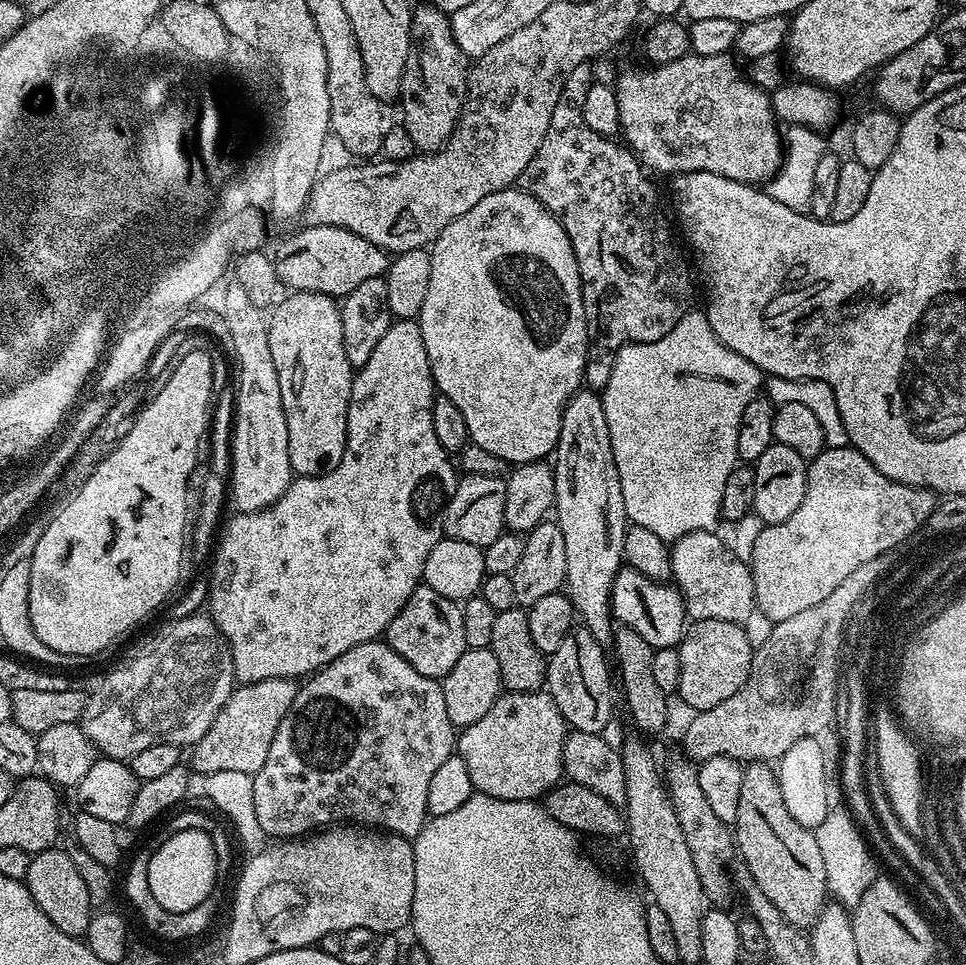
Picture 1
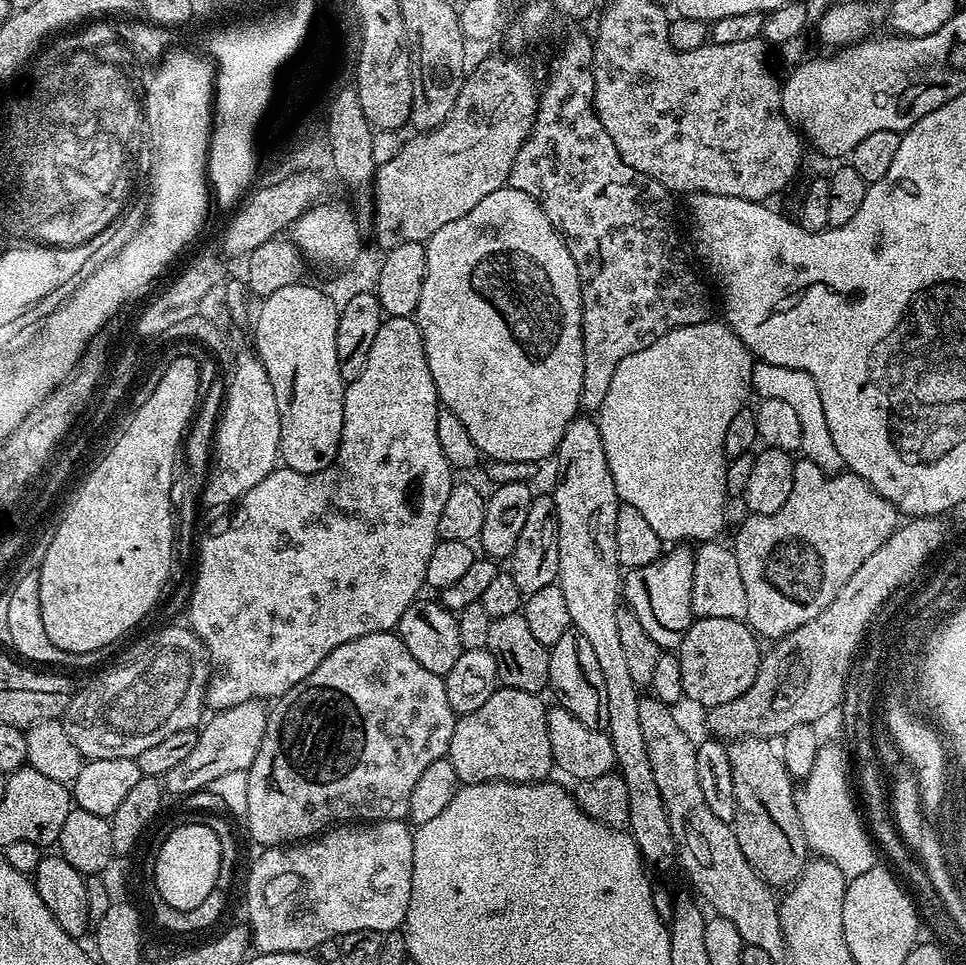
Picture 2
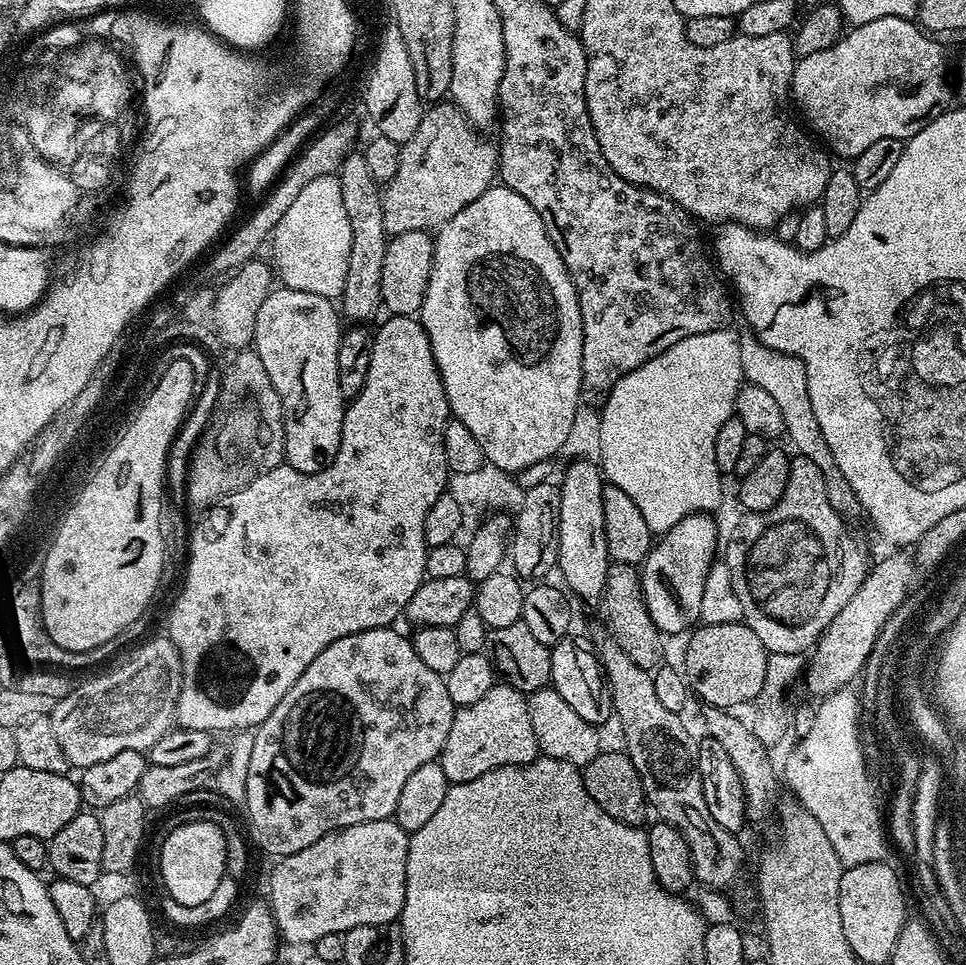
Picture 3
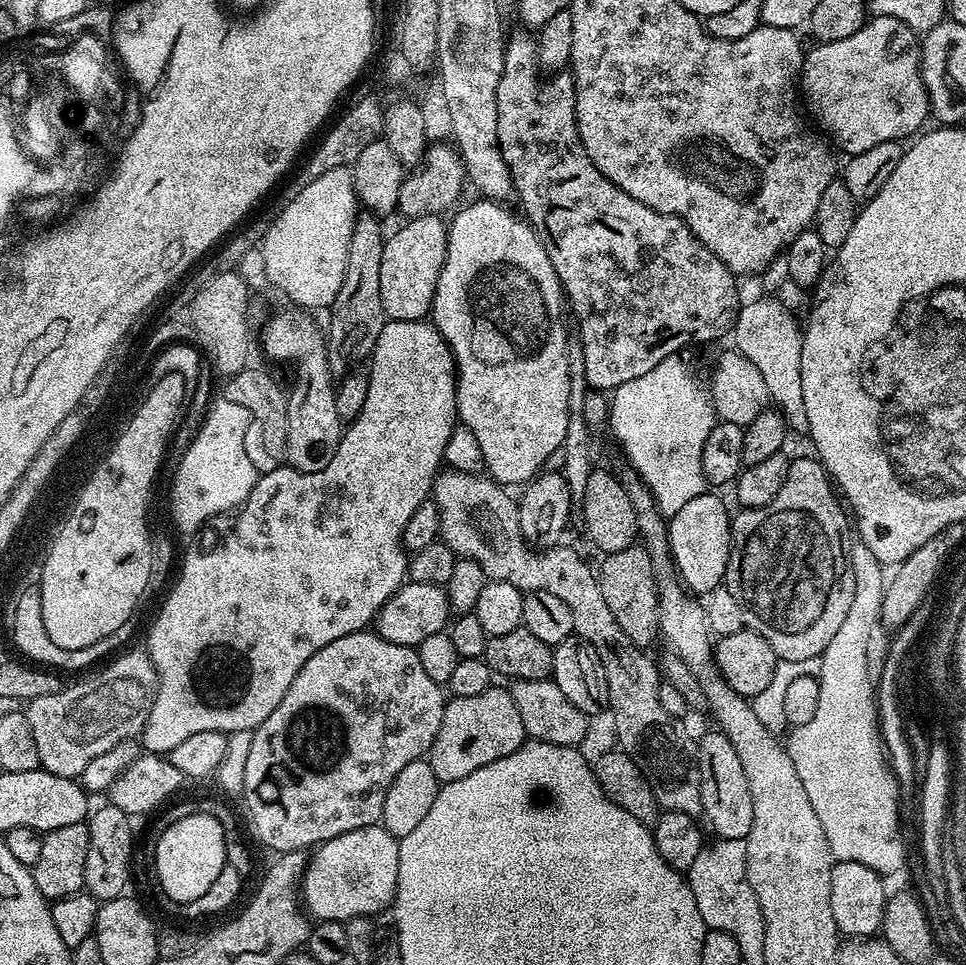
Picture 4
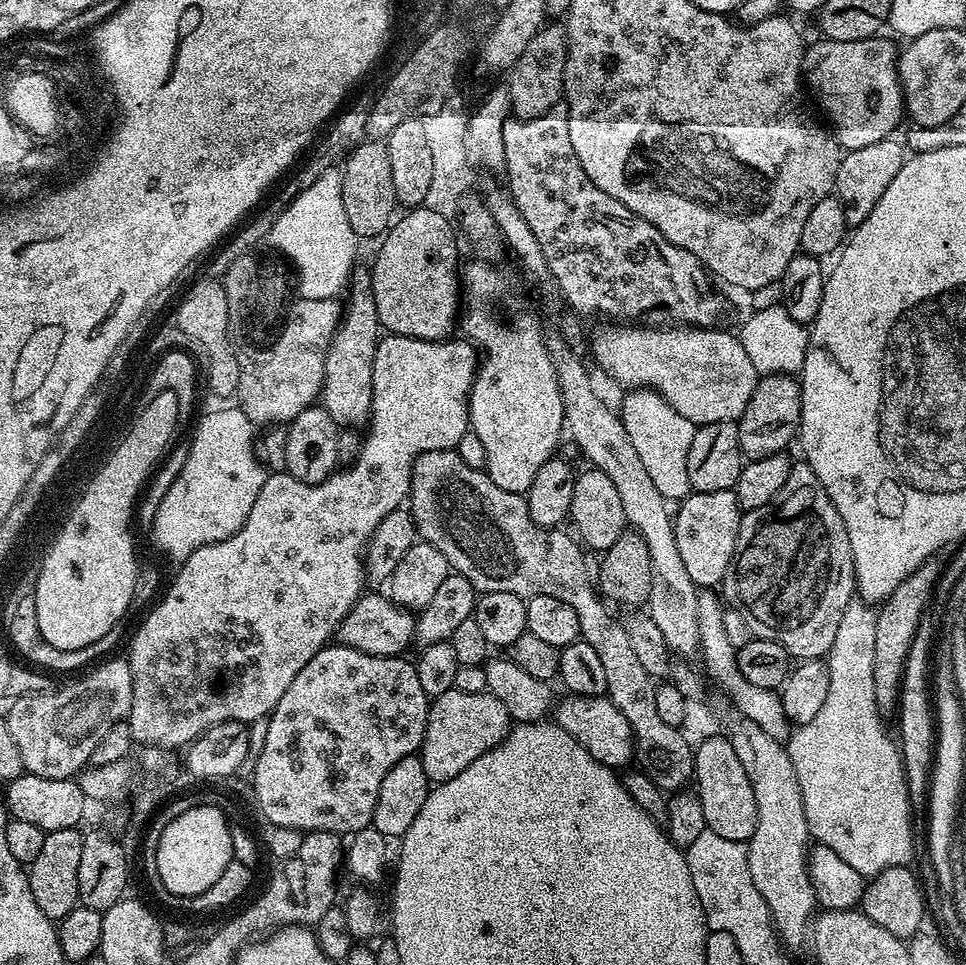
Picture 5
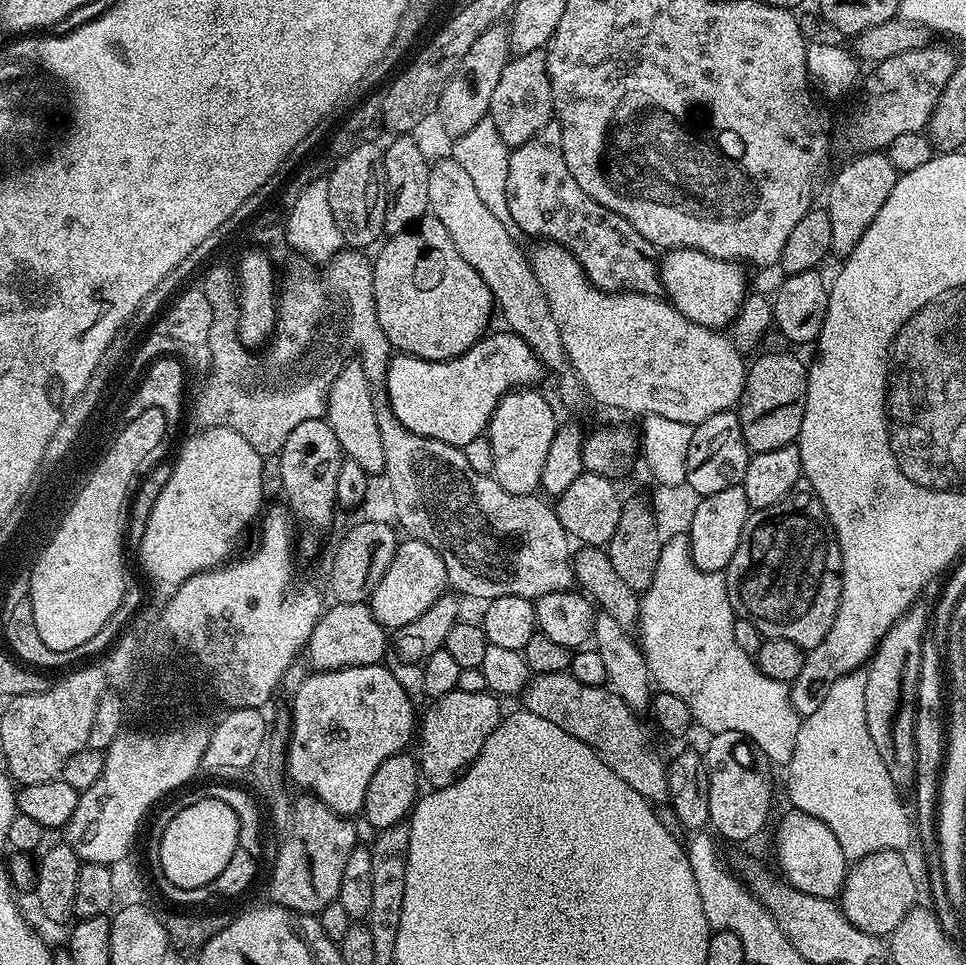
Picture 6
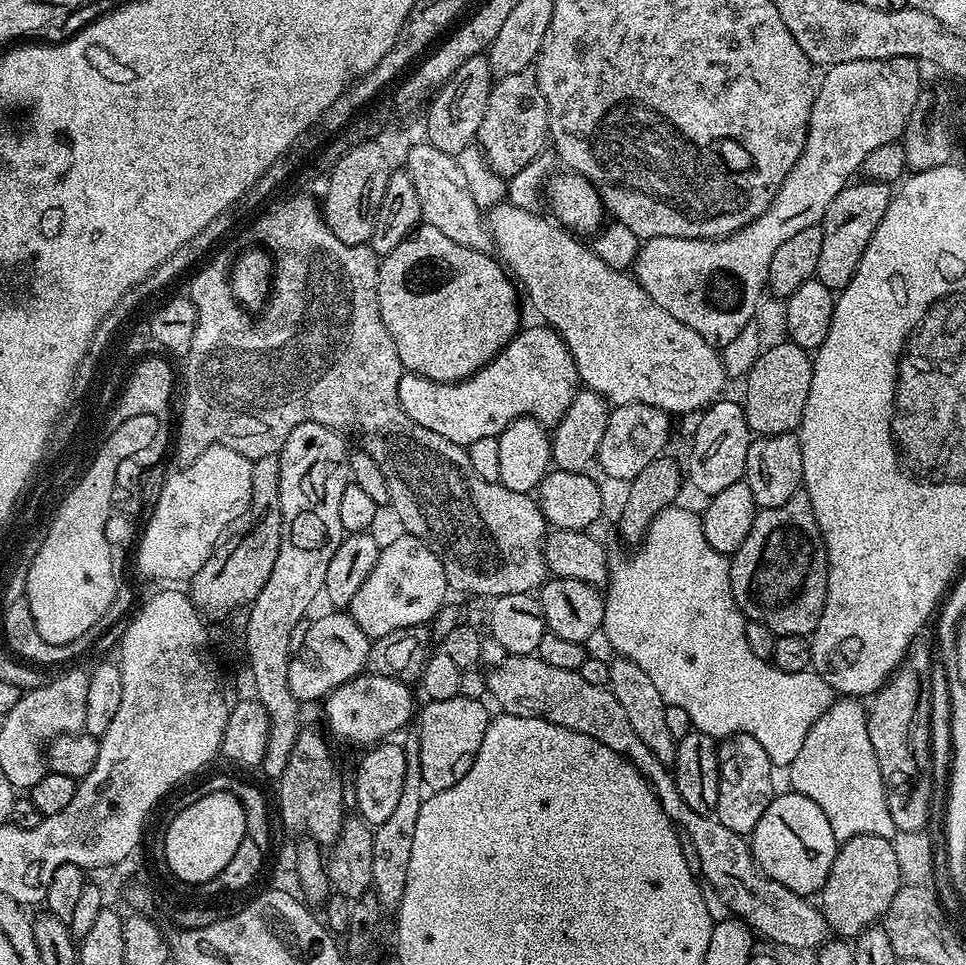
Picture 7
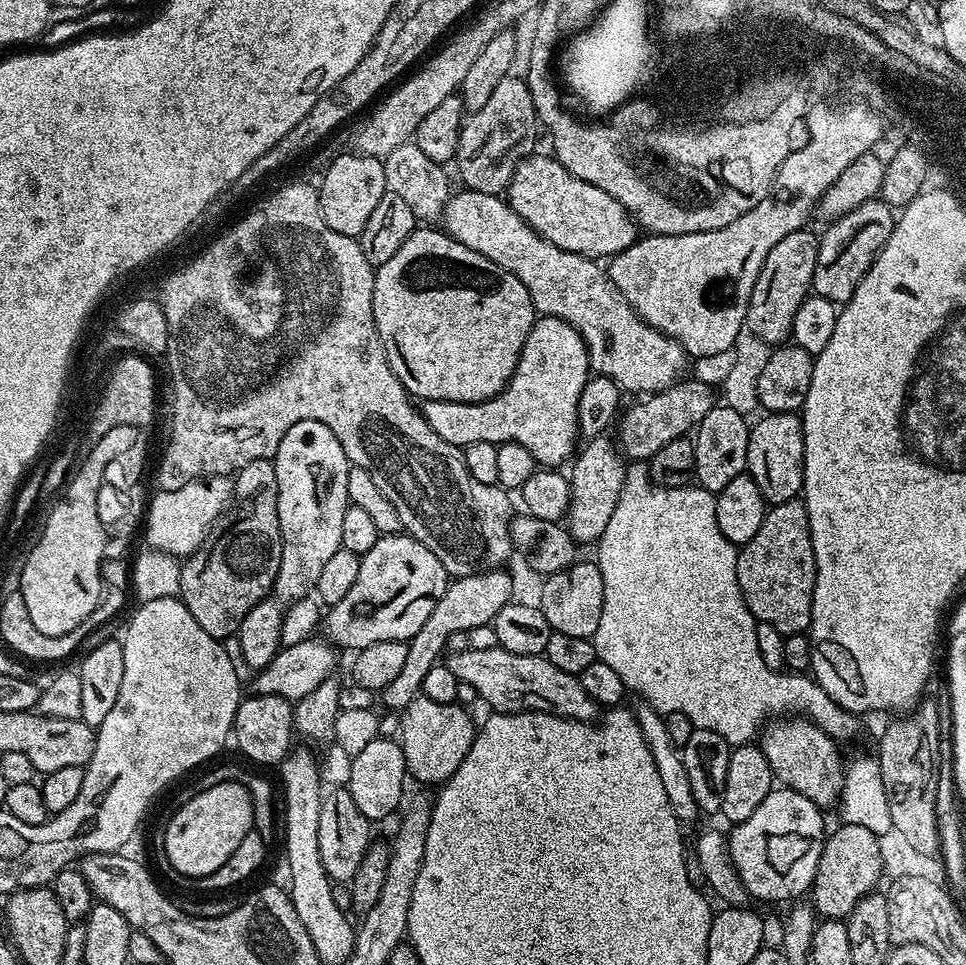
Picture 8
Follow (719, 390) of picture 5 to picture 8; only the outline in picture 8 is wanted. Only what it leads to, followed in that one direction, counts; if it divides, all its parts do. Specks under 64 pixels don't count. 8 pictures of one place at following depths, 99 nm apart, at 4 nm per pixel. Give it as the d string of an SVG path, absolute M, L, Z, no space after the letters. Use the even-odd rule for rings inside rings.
M460 190L458 193L457 191L448 199L442 215L443 222L443 231L453 236L458 242L462 242L462 246L470 246L470 250L482 254L482 258L490 258L494 266L502 266L502 270L514 274L514 278L518 278L518 282L526 286L532 305L540 316L562 318L562 322L578 330L588 351L589 369L595 375L610 378L625 393L642 392L640 394L666 391L685 375L684 367L686 369L689 367L690 357L677 340L649 326L629 306L626 298L622 298L622 294L608 279L607 271L597 261L591 260L588 256L570 254L570 250L560 250L558 246L554 246L554 242L546 242L546 238L538 235L508 205L507 199L481 192Z

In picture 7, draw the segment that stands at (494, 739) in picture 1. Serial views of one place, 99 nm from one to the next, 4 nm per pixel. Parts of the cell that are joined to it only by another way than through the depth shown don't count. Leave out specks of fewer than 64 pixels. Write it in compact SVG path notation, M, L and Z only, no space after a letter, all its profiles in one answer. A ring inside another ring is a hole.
M458 695L445 700L428 700L425 708L418 712L420 724L416 728L419 739L419 761L422 778L432 792L441 792L458 778L470 770L472 759L478 754L478 746L482 746L482 738L486 735L490 711L483 699L475 700Z

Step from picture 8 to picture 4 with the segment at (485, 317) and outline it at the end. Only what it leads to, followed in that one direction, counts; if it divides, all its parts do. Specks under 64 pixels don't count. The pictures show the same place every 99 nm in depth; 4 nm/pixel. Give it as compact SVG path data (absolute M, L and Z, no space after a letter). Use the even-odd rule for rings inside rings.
M439 215L414 216L384 241L382 250L382 306L388 320L423 320L432 311L438 274L446 262L448 224Z

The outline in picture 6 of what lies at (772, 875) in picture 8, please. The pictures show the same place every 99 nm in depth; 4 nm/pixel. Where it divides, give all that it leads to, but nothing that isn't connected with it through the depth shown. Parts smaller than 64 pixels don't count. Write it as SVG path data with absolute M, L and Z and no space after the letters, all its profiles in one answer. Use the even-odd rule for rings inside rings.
M788 810L776 828L776 856L784 871L783 879L799 892L827 900L839 897L850 861L842 854L842 846L838 846L838 838L834 838L830 826L818 818L805 812Z

